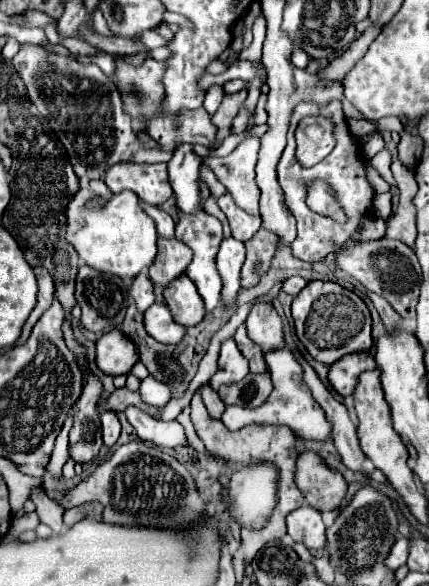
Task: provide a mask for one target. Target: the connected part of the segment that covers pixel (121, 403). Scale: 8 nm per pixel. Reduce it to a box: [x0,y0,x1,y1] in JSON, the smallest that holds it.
[97,387,161,417]

